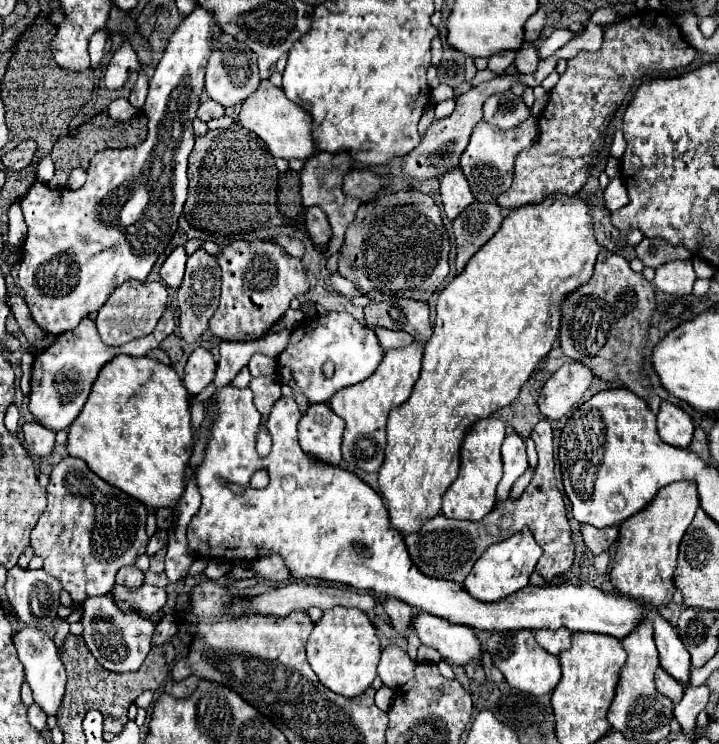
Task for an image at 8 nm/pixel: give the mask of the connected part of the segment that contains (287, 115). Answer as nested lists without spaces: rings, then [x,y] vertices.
[[[262,81],[256,93],[248,97],[242,105],[242,111],[238,115],[238,121],[252,133],[260,135],[260,139],[268,145],[270,153],[274,157],[282,157],[286,161],[290,159],[302,159],[320,153],[314,137],[312,137],[312,115],[304,111],[300,105],[292,103],[282,89],[274,87],[270,81]]]

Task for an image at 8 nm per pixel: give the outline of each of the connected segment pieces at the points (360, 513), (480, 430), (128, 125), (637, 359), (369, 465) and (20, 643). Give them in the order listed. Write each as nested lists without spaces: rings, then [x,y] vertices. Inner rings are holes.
[[[234,385],[220,387],[216,389],[216,407],[206,453],[194,473],[196,487],[202,495],[202,505],[186,529],[188,551],[194,557],[242,563],[266,555],[280,555],[290,577],[324,579],[360,591],[396,597],[420,611],[486,631],[566,627],[570,631],[596,631],[626,639],[640,623],[650,621],[660,667],[676,681],[688,683],[690,657],[676,629],[658,611],[646,609],[640,601],[602,593],[590,585],[528,585],[504,601],[484,605],[482,601],[472,601],[462,585],[426,577],[412,563],[400,533],[390,531],[382,497],[354,473],[302,451],[296,435],[296,425],[302,415],[294,397],[278,399],[266,417],[274,445],[264,459],[258,457],[254,447],[262,415],[254,405],[252,391]],[[258,469],[270,473],[270,485],[262,491],[250,487],[250,477]]]
[[[486,417],[476,421],[462,443],[460,449],[460,471],[454,483],[448,487],[442,499],[442,515],[452,519],[468,519],[468,521],[480,521],[486,513],[492,511],[492,505],[496,503],[496,487],[502,479],[502,461],[500,461],[500,447],[506,439],[504,421],[496,417]]]
[[[98,113],[88,123],[84,123],[74,137],[68,135],[68,137],[60,137],[60,141],[56,141],[56,145],[52,149],[52,159],[54,159],[56,175],[46,185],[52,187],[52,189],[58,189],[58,187],[62,189],[68,173],[74,167],[86,169],[88,161],[94,157],[96,151],[110,149],[110,147],[134,147],[134,145],[140,145],[144,139],[146,139],[146,115],[144,113],[138,113],[138,115],[134,115],[128,121],[114,121],[108,113]]]
[[[602,251],[590,281],[582,283],[560,305],[560,349],[574,361],[592,367],[596,377],[626,385],[626,389],[646,399],[656,413],[662,399],[654,393],[650,377],[644,373],[646,335],[654,313],[656,295],[652,283],[642,273],[632,271],[624,257]]]
[[[414,341],[404,349],[390,349],[384,353],[380,367],[362,383],[354,387],[340,389],[332,399],[330,407],[336,415],[346,421],[344,439],[342,439],[342,457],[350,467],[376,473],[384,461],[384,447],[386,447],[386,419],[388,411],[402,405],[418,381],[420,367],[422,367],[424,347]]]
[[[22,629],[14,635],[14,645],[18,651],[18,659],[24,665],[26,671],[26,681],[34,693],[34,701],[48,713],[48,715],[56,715],[62,695],[64,695],[64,687],[66,687],[66,671],[64,671],[64,663],[60,659],[58,647],[54,645],[52,637],[48,637],[44,631],[40,629]]]

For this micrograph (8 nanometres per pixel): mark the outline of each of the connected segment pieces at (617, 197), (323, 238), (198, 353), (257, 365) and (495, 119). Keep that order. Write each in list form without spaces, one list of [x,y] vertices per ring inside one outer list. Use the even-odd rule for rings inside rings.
[[[614,177],[610,181],[610,185],[604,189],[604,205],[608,211],[616,211],[624,203],[628,203],[628,193],[626,193],[624,181],[620,177]]]
[[[320,207],[306,209],[306,229],[308,229],[308,235],[312,237],[312,241],[324,251],[326,243],[330,239],[330,225]]]
[[[196,347],[190,357],[188,363],[184,367],[184,387],[188,389],[188,393],[198,395],[212,379],[214,379],[214,371],[216,371],[216,361],[212,357],[212,353],[204,347]]]
[[[256,353],[256,355],[252,355],[252,359],[250,359],[250,363],[248,363],[248,369],[250,369],[252,377],[272,375],[272,373],[276,371],[276,359]]]
[[[504,91],[504,97],[502,93],[494,93],[484,103],[484,121],[500,129],[512,129],[520,125],[524,119],[528,119],[528,115],[530,111],[524,105],[522,97],[518,99],[512,91]],[[502,99],[504,99],[504,105],[502,105]]]

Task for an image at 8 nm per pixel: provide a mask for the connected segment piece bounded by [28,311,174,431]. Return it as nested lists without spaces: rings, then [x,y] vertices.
[[[166,311],[160,317],[154,333],[150,333],[142,339],[134,339],[130,343],[124,343],[120,347],[108,347],[102,343],[94,321],[90,317],[84,317],[76,329],[58,335],[50,347],[36,353],[36,359],[32,365],[32,381],[30,381],[30,385],[32,385],[30,405],[28,405],[30,413],[34,415],[34,419],[40,425],[44,425],[52,431],[68,429],[70,423],[82,411],[82,407],[88,399],[90,387],[92,387],[92,383],[94,383],[94,379],[96,379],[96,375],[104,363],[108,363],[114,355],[120,355],[120,353],[146,355],[150,349],[158,347],[160,341],[166,339],[172,331],[174,331],[174,313]]]

